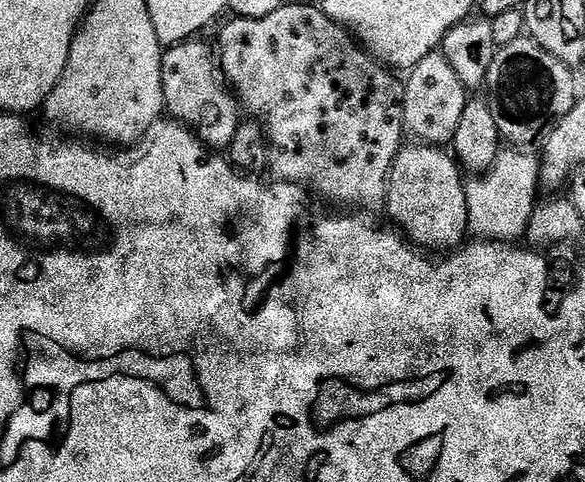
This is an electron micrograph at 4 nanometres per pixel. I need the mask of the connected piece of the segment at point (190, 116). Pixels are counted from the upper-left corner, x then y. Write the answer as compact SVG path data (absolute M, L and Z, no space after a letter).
M187 41L167 46L162 53L162 92L165 110L171 120L189 127L203 147L215 153L225 152L236 137L240 122L237 99L228 90L215 52L206 43Z

